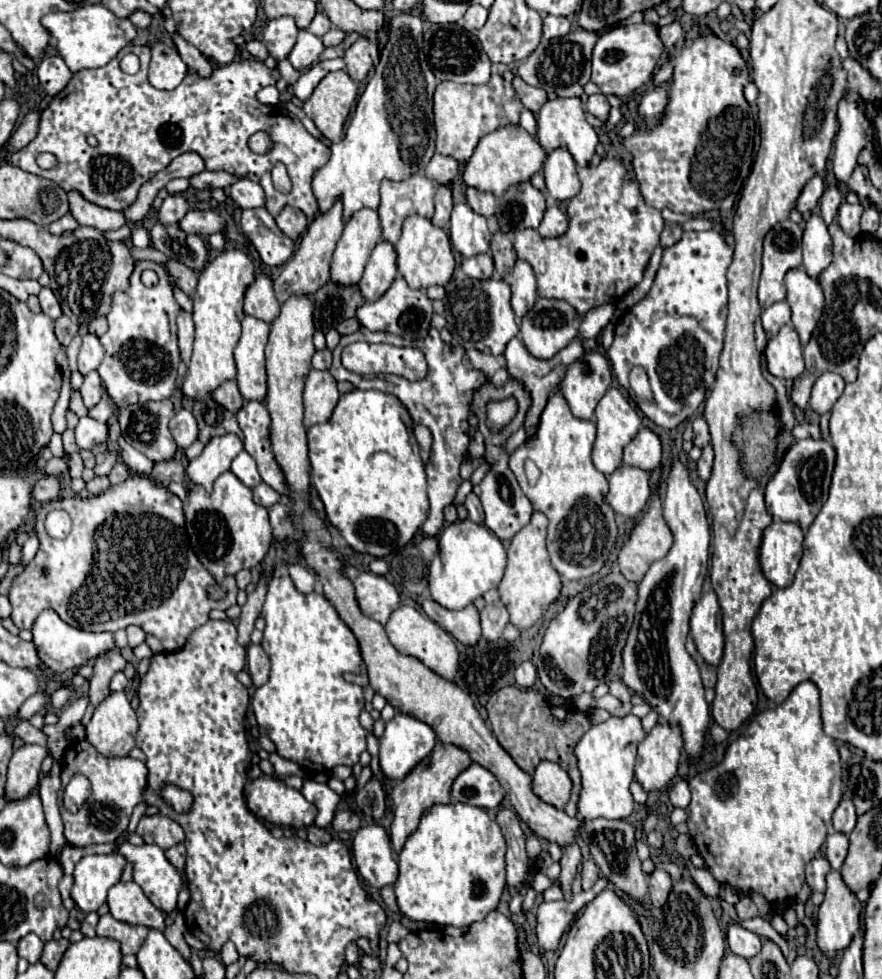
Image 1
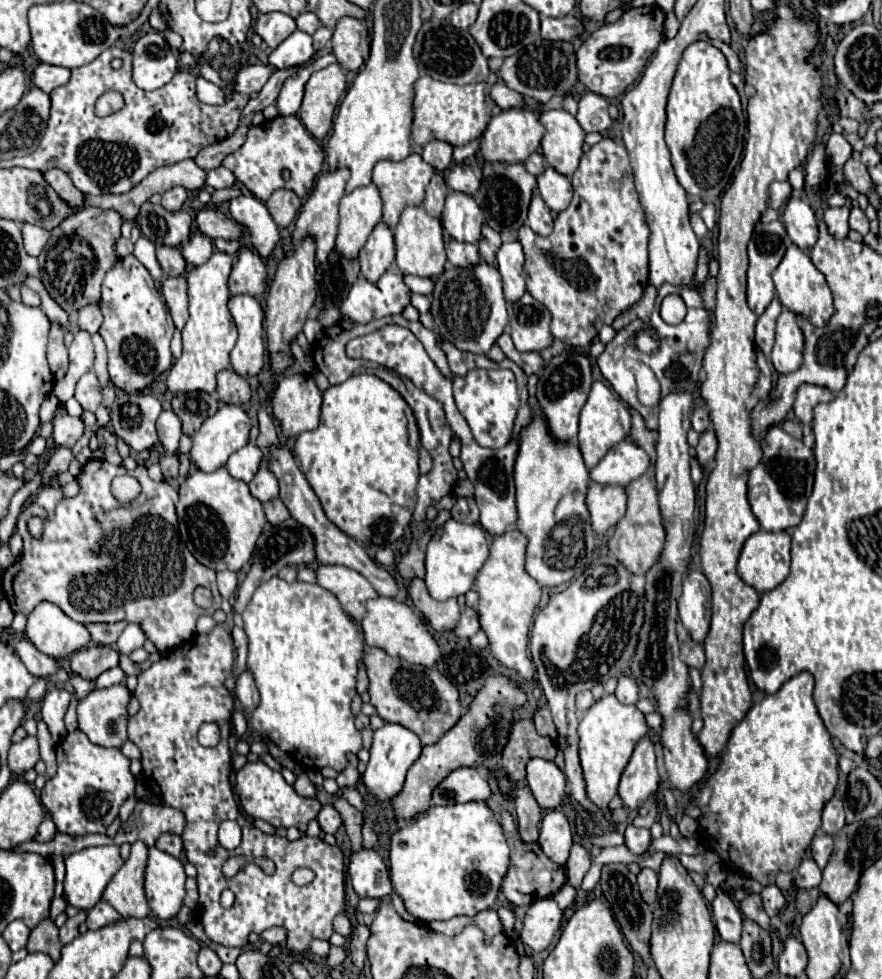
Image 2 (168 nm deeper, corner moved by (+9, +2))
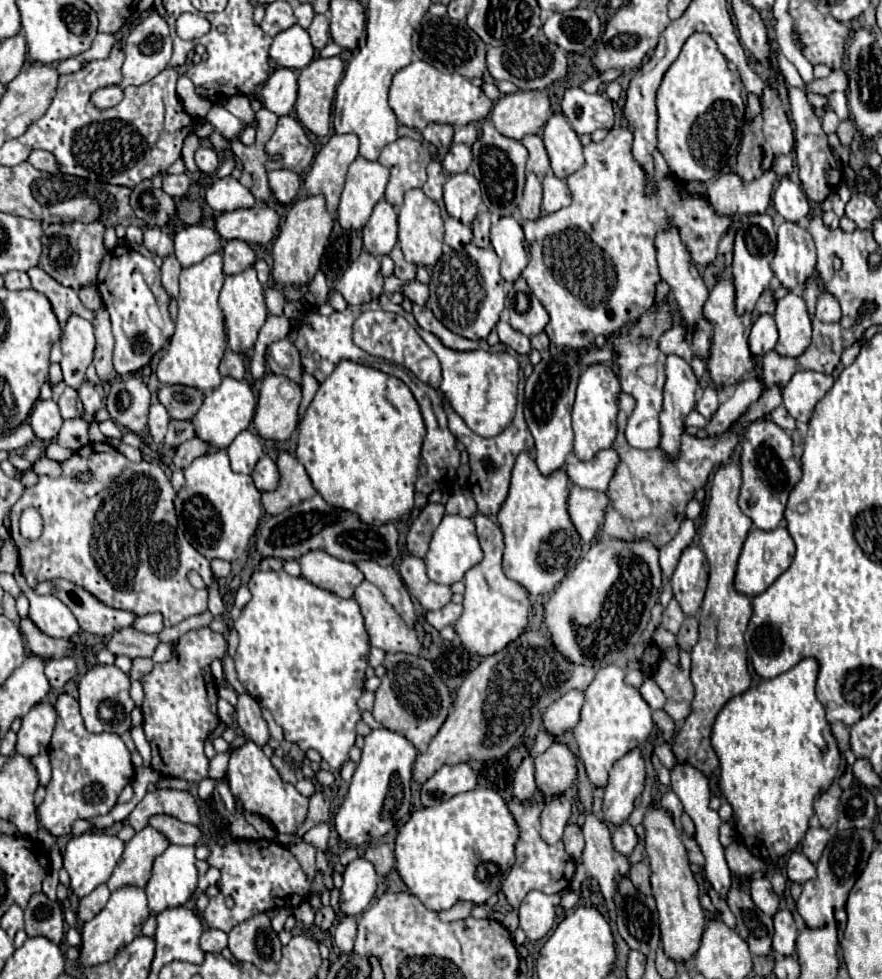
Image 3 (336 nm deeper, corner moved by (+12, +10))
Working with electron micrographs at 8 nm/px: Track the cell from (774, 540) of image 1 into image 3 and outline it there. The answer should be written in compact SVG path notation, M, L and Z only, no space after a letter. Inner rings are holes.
M778 526L776 530L768 530L768 532L752 528L748 532L742 554L738 558L738 568L736 568L736 576L734 576L736 590L748 598L762 594L766 588L770 588L774 584L774 580L782 572L788 570L788 566L792 564L792 558L794 558L794 540L786 528Z

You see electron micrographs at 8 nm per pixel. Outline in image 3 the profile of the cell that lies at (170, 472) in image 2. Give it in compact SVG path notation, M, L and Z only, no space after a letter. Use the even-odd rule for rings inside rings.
M192 438L192 440L188 440L188 442L184 442L184 444L180 444L180 446L176 448L172 462L174 462L178 468L186 468L186 466L190 466L190 462L192 462L194 458L206 454L208 450L210 450L210 444L208 444L208 442L204 442L204 440L200 440L200 438Z

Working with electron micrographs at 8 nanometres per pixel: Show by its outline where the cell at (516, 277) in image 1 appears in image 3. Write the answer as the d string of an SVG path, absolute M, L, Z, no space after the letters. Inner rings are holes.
M504 216L492 226L490 242L502 260L502 268L500 268L502 278L506 282L518 280L530 260L522 226L512 216Z

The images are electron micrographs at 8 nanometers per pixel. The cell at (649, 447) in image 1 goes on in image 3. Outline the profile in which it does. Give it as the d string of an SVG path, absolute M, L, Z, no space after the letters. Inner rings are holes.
M608 448L608 450L598 452L588 462L568 464L566 474L568 474L570 482L580 486L580 488L606 492L608 482L610 482L614 470L616 470L616 464L618 464L618 454L612 448Z

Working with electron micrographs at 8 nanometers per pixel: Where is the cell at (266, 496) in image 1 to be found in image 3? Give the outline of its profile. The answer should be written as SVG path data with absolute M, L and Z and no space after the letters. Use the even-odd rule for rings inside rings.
M262 456L252 472L252 478L254 478L254 484L258 490L262 492L268 492L268 490L274 490L280 482L280 474L278 474L278 468L276 468L276 462L274 458L270 456Z

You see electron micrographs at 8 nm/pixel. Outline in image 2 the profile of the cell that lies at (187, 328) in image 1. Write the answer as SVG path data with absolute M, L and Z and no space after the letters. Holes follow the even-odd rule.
M165 278L163 282L163 296L165 296L165 304L169 308L169 314L175 322L177 330L183 330L185 322L187 322L187 282L185 278Z

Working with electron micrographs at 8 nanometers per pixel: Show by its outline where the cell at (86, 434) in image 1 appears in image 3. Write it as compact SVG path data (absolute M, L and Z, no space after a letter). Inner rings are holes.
M38 400L30 412L30 426L38 440L54 440L62 428L58 404L54 400Z

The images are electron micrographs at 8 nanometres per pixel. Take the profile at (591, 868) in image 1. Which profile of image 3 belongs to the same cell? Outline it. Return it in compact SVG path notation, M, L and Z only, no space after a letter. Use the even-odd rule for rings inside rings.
M568 824L564 828L564 836L562 836L562 842L566 846L566 852L578 860L582 856L582 850L584 850L584 836L582 836L582 828L578 824Z

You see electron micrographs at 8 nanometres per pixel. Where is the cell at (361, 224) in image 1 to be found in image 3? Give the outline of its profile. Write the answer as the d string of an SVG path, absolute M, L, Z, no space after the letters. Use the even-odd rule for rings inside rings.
M362 156L350 164L346 186L338 204L338 222L344 228L364 228L376 202L384 198L388 176L388 168L380 162L364 160Z

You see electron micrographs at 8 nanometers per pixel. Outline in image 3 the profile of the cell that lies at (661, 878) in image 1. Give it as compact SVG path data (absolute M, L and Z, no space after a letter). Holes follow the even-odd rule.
M638 862L630 868L630 880L632 884L642 892L642 894L650 894L650 868L646 862Z

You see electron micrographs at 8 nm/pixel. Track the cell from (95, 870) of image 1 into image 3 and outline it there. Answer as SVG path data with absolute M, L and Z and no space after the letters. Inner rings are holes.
M84 832L82 836L72 838L66 846L66 852L64 852L64 868L70 874L70 880L72 880L70 886L72 886L74 894L78 898L82 898L82 896L90 894L96 886L104 884L110 878L122 852L124 852L124 842L118 836L106 836L106 834L96 836L96 834Z

